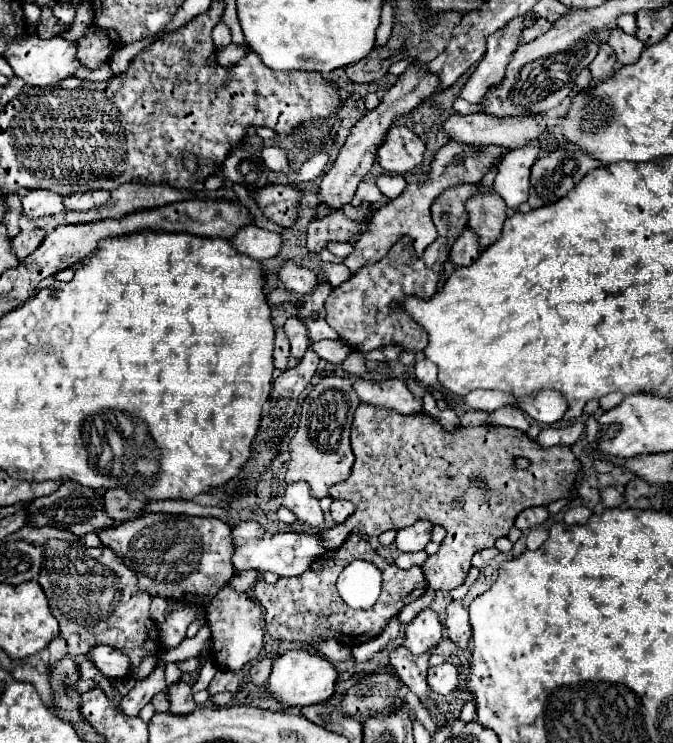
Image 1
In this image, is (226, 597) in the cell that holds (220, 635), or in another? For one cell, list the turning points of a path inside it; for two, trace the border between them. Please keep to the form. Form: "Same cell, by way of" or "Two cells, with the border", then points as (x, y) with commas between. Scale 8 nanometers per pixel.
Same cell, by way of (226, 634)

